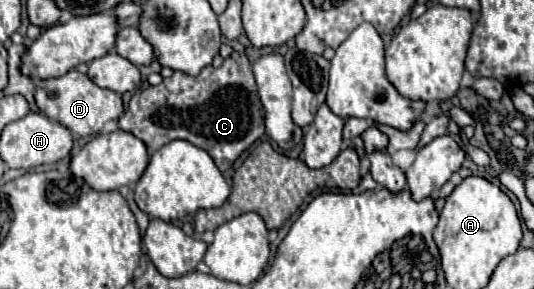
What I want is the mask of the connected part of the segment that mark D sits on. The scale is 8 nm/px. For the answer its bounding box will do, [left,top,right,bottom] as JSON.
[36,70,124,136]

